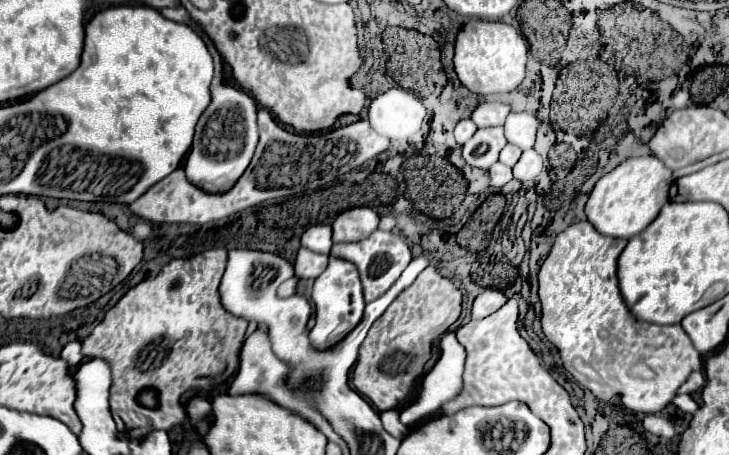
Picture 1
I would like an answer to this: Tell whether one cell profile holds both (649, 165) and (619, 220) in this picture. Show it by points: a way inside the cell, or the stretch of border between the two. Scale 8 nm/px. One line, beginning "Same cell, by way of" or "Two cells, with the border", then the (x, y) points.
Same cell, by way of (628, 207)

